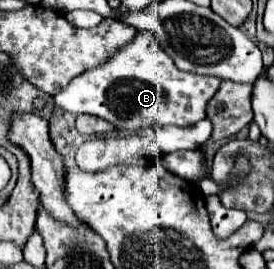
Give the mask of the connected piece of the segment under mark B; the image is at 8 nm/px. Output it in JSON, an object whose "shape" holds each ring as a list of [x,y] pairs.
{"shape":[[[137,32],[131,42],[127,42],[123,48],[119,48],[107,62],[99,64],[97,68],[89,68],[75,76],[67,88],[57,92],[53,96],[53,104],[59,110],[71,112],[71,114],[93,114],[99,118],[109,120],[115,128],[125,132],[139,132],[153,124],[177,124],[177,126],[193,126],[195,122],[205,118],[205,106],[217,92],[221,80],[217,78],[205,78],[205,76],[193,76],[191,72],[181,72],[169,56],[159,48],[157,40],[151,32]]]}

